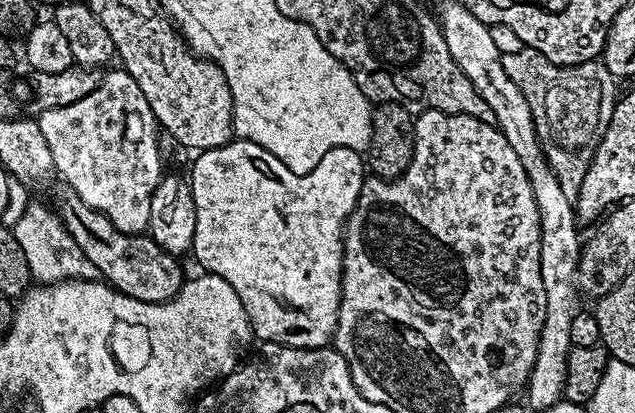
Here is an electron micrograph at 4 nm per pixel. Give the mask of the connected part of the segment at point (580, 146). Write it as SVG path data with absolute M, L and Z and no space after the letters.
M525 45L519 53L502 55L501 64L511 81L517 79L515 85L521 83L520 90L524 92L525 99L533 111L533 121L537 135L541 142L542 153L549 162L550 169L556 177L562 191L567 198L576 200L577 191L583 185L583 179L589 168L589 162L593 160L593 154L597 143L601 140L603 130L603 111L601 115L601 92L603 83L598 79L596 83L585 83L589 79L589 71L598 73L596 62L590 61L576 67L569 67L569 75L565 75L565 67L561 67L561 79L557 75L545 75L549 79L549 103L545 103L545 91L537 95L537 75L533 71L541 71L541 67L549 67L553 71L557 64L547 61L543 53L539 53L534 47Z

